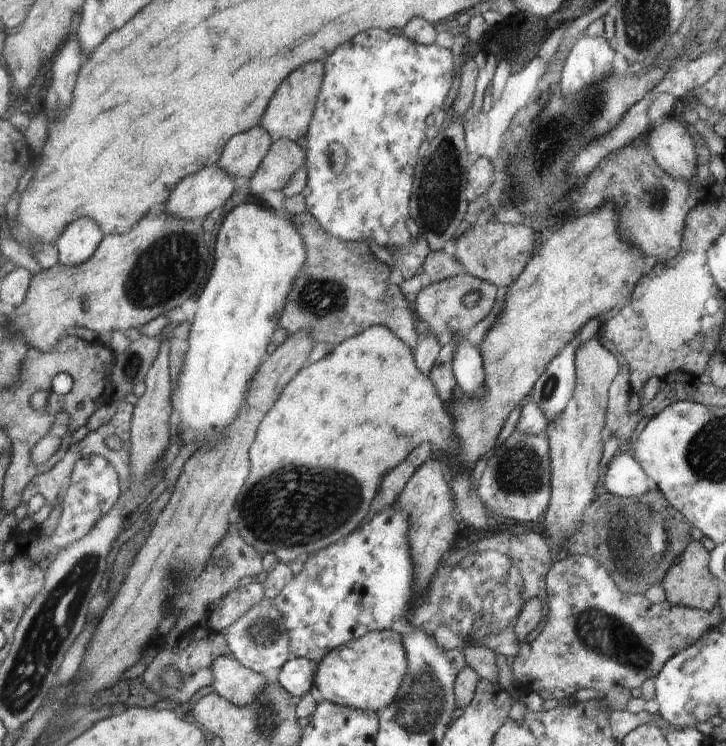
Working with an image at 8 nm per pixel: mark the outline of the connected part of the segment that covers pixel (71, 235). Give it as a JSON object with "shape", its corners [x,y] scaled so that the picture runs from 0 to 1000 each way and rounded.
{"shape":[[[110,292],[99,298],[77,327],[83,338],[83,351],[92,355],[118,351],[129,340],[140,318],[135,300],[124,292]]]}

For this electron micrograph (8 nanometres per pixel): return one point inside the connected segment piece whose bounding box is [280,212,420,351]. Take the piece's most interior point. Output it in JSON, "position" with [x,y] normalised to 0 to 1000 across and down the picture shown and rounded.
{"position":[470,387]}

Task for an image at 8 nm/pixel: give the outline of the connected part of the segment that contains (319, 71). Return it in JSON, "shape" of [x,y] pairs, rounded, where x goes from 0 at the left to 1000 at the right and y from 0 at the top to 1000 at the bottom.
{"shape":[[[433,83],[424,88],[413,88],[413,94],[408,94],[408,99],[402,99],[402,105],[391,110],[391,115],[386,115],[386,126],[375,131],[375,142],[369,142],[369,153],[364,153],[364,164],[358,166],[364,174],[369,174],[376,193],[386,186],[406,190],[421,180],[424,161],[427,155],[433,155],[434,142],[438,139],[439,123],[445,113],[444,102],[446,102],[446,86]]]}

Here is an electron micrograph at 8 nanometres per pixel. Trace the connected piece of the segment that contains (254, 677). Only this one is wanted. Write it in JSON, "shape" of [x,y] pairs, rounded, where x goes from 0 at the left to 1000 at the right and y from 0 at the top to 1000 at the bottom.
{"shape":[[[309,878],[291,893],[296,913],[293,920],[303,936],[314,937],[326,948],[347,945],[355,930],[369,920],[373,906],[355,903],[336,893],[329,883]]]}

